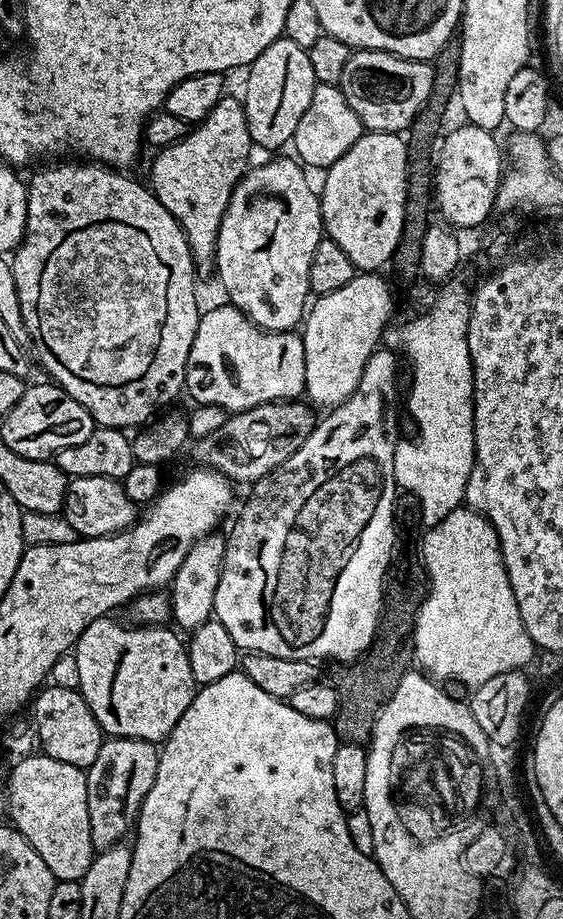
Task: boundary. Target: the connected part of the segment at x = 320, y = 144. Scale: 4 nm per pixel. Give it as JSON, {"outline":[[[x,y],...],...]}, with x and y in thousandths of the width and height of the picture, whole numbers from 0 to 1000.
{"outline":[[[563,91],[558,107],[551,107],[551,115],[544,115],[544,124],[536,124],[529,141],[522,141],[515,157],[517,160],[526,160],[524,169],[549,184],[579,185],[588,178],[600,176],[600,172],[607,172],[607,168],[615,168],[615,163],[622,163],[622,159],[629,159],[629,155],[636,155],[648,143],[647,134],[636,128],[636,124],[629,124],[627,116],[622,111],[615,111],[602,94]]]}

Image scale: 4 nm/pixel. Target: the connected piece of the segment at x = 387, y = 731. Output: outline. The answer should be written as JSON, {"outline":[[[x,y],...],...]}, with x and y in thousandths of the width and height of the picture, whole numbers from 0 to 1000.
{"outline":[[[726,729],[718,732],[714,742],[707,742],[707,751],[700,751],[700,755],[682,766],[679,774],[668,778],[668,785],[661,791],[661,803],[650,814],[655,822],[664,823],[670,816],[702,817],[703,797],[710,797],[710,792],[718,792],[718,788],[821,786],[826,798],[837,799],[840,797],[845,799],[853,797],[837,769],[826,763],[822,766],[821,763],[794,757],[773,743],[780,744],[746,729]]]}

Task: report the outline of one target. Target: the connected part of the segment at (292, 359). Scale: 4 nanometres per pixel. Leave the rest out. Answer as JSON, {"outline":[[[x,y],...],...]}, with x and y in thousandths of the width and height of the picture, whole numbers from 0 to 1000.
{"outline":[[[396,329],[385,335],[361,341],[345,363],[345,376],[337,376],[337,390],[330,394],[327,422],[343,431],[348,440],[394,442],[409,450],[435,448],[460,440],[481,440],[485,435],[524,435],[542,430],[544,390],[538,365],[517,361],[474,361],[410,329]]]}

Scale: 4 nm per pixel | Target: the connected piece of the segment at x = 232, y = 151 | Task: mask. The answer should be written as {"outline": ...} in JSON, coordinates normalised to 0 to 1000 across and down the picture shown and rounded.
{"outline":[[[401,102],[366,129],[357,131],[336,145],[309,159],[282,162],[266,185],[266,203],[288,224],[320,243],[341,276],[341,287],[350,301],[362,306],[384,298],[384,268],[391,254],[393,239],[407,224],[407,217],[421,198],[433,192],[446,177],[444,168],[451,165],[442,134],[435,126],[432,112],[412,102]]]}

